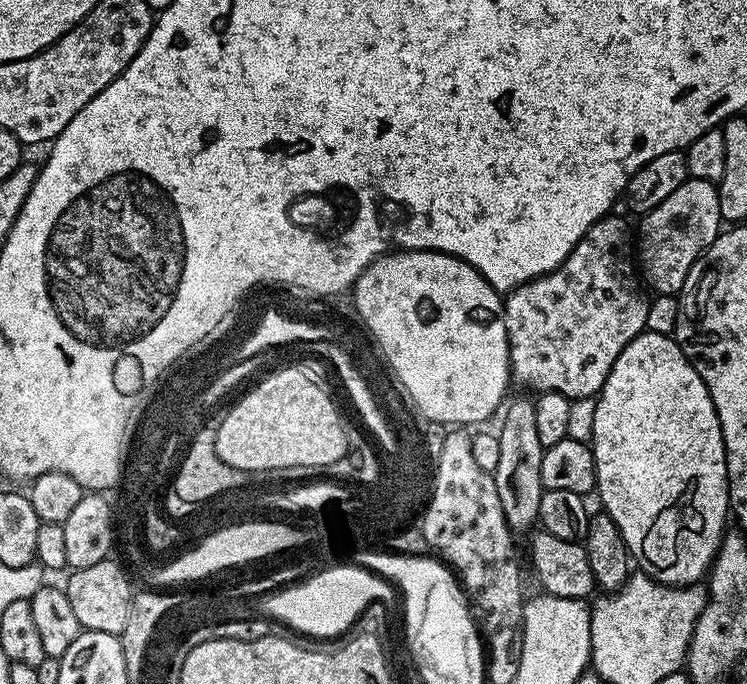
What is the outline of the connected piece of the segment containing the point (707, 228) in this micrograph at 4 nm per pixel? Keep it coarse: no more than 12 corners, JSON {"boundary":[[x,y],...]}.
{"boundary":[[689,178],[638,232],[638,272],[676,296],[722,231],[717,185]]}

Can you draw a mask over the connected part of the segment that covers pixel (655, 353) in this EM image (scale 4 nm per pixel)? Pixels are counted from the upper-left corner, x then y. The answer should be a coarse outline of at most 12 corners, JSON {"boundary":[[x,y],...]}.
{"boundary":[[645,330],[598,393],[599,507],[659,584],[730,520],[716,407]]}

